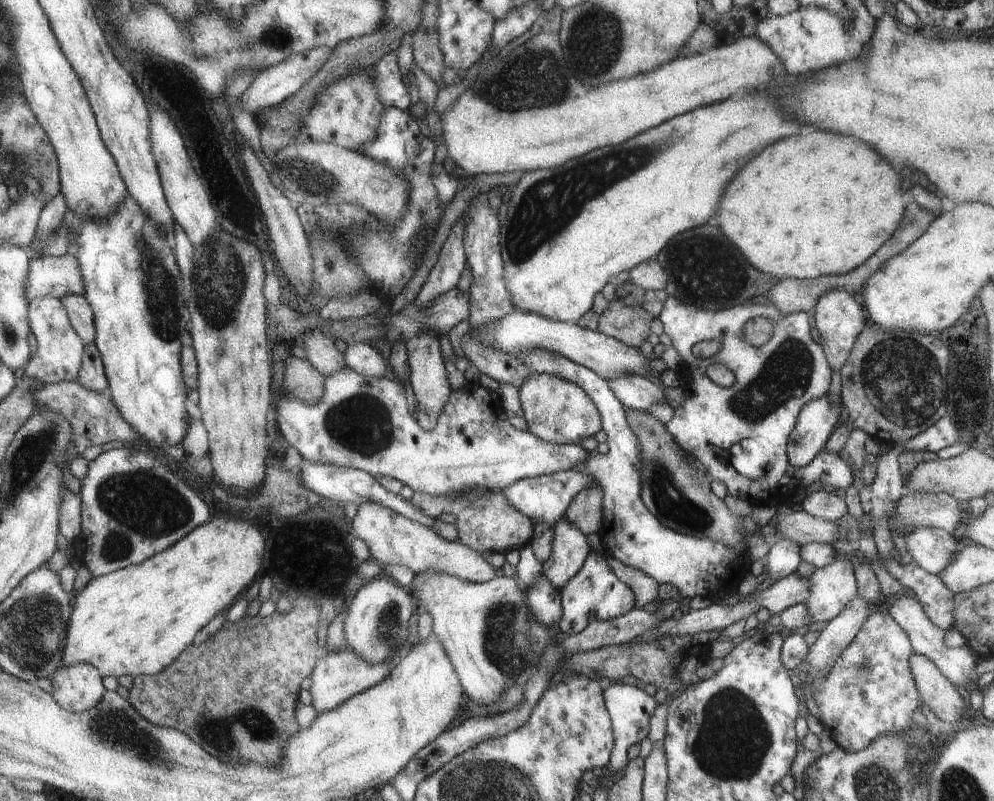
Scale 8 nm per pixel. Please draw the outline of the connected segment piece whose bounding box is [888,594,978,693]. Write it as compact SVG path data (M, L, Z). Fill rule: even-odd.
M913 594L896 596L895 599L890 599L889 603L888 611L897 619L906 634L909 635L912 640L913 652L928 657L941 669L942 674L945 674L946 678L950 679L951 683L965 693L964 686L972 686L976 682L976 678L978 678L976 670L974 670L976 664L974 654L968 650L968 646L946 646L944 642L946 630L931 622L930 618L926 616L920 601Z

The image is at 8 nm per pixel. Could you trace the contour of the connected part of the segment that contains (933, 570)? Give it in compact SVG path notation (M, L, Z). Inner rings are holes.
M934 527L915 528L903 533L913 565L934 575L940 574L950 564L961 545L961 540L953 534Z

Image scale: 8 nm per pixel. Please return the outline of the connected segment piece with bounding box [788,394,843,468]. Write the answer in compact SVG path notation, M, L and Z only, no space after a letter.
M826 394L822 398L808 401L801 407L797 424L793 432L789 434L789 462L794 468L802 468L810 464L816 456L821 455L842 412L843 404L840 403L831 401L828 394Z

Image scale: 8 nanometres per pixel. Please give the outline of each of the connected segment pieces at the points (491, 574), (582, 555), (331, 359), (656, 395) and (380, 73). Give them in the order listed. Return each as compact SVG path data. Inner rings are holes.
M366 501L358 505L353 518L353 532L356 537L368 544L372 560L379 563L383 569L390 564L398 564L398 566L408 566L415 574L423 570L436 570L461 578L465 582L475 583L489 581L496 576L496 569L484 560L480 552L458 541L448 542L428 526L414 522L378 502Z
M565 516L554 524L553 529L552 550L543 564L543 575L560 590L581 570L592 548L588 545L587 535Z
M306 330L300 342L306 350L308 362L317 368L320 374L330 376L347 367L345 354L336 348L335 341L326 336L322 330Z
M622 374L607 381L625 408L647 411L655 403L666 403L664 389L644 376Z
M397 53L384 55L374 65L374 88L384 106L410 111L410 93L402 82L396 56Z

